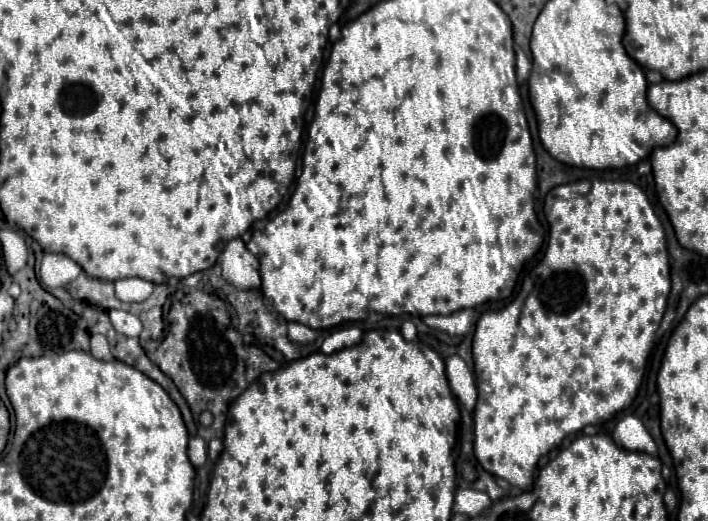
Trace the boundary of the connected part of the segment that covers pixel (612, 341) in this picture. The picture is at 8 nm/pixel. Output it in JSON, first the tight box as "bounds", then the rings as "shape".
{"bounds":[473,179,671,491],"shape":[[[592,179],[559,185],[551,189],[545,197],[545,215],[549,221],[549,243],[547,243],[545,257],[527,275],[521,291],[505,309],[481,315],[481,319],[475,324],[473,336],[474,375],[477,383],[481,383],[477,387],[479,403],[473,413],[475,415],[475,457],[485,471],[505,479],[509,485],[519,487],[523,491],[533,489],[533,471],[537,467],[537,461],[543,455],[547,455],[551,449],[559,447],[569,433],[577,433],[585,425],[597,425],[597,423],[609,421],[633,403],[645,375],[645,363],[653,349],[655,333],[669,307],[669,295],[671,295],[669,255],[665,247],[663,225],[657,219],[647,195],[631,181]]]}

